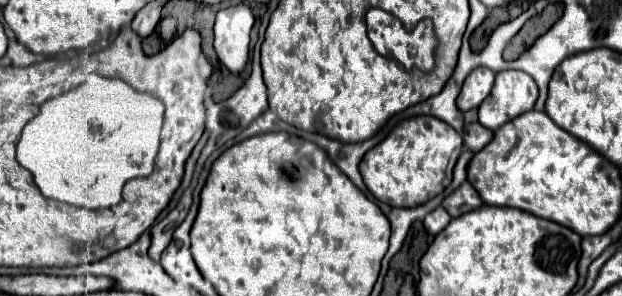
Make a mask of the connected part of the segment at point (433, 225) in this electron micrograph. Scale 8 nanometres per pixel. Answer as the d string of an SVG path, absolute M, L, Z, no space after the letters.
M439 206L439 208L435 208L431 214L425 216L425 228L427 228L429 234L435 236L435 234L439 234L451 220L453 220L453 218L447 214L447 210L445 210L443 206Z

